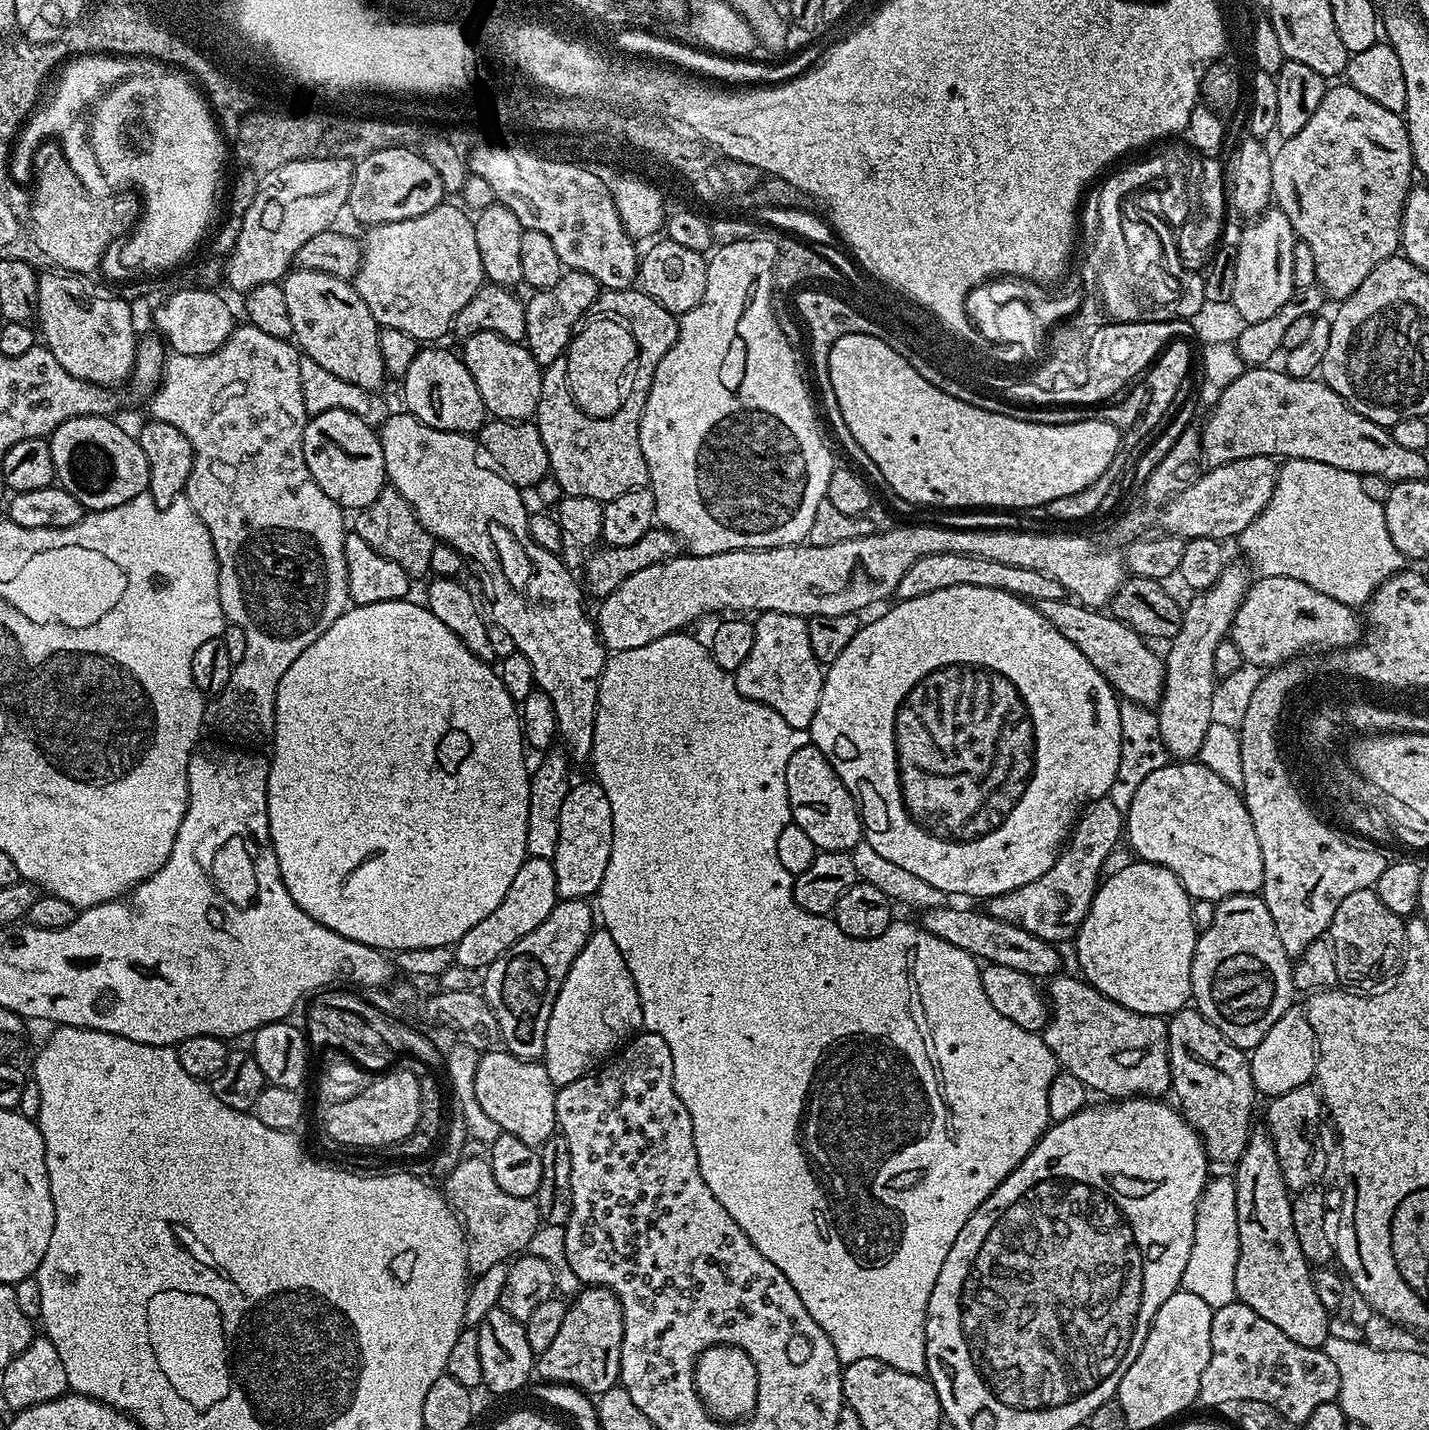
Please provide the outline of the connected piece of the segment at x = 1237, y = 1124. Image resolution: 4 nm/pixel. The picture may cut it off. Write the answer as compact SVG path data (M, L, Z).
M1185 1006L1172 1013L1167 1025L1171 1095L1176 1095L1179 1111L1200 1135L1209 1161L1235 1165L1254 1130L1252 1107L1258 1101L1249 1053L1234 1046L1234 1042L1195 1007Z

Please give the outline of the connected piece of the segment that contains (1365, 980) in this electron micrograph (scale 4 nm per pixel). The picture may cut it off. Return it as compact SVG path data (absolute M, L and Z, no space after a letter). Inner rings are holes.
M1371 888L1354 890L1354 894L1342 898L1338 910L1334 910L1334 918L1326 933L1332 945L1339 983L1352 990L1360 990L1363 989L1363 984L1376 984L1379 980L1386 979L1391 972L1393 975L1399 969L1404 954L1404 925L1401 916L1394 914L1394 910L1389 910Z

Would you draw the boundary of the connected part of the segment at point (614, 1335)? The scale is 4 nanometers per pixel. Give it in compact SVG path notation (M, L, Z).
M595 1286L581 1289L565 1309L562 1326L554 1342L550 1342L548 1349L535 1357L535 1375L549 1384L568 1384L592 1398L599 1398L606 1390L617 1387L620 1378L623 1329L621 1303L610 1289Z

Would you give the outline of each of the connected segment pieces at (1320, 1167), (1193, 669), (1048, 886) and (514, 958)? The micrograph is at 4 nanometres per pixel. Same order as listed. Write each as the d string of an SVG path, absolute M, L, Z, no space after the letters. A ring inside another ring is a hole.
M1305 1086L1295 1088L1281 1096L1271 1097L1268 1104L1268 1125L1266 1131L1272 1138L1274 1150L1278 1156L1282 1178L1286 1186L1293 1192L1300 1192L1303 1188L1308 1188L1311 1184L1316 1184L1320 1180L1320 1175L1328 1168L1328 1156L1324 1153L1324 1144L1320 1141L1320 1112L1322 1116L1322 1101L1320 1093L1315 1087Z
M1229 563L1214 586L1191 597L1193 600L1189 602L1188 608L1186 604L1183 609L1182 626L1167 645L1168 653L1163 653L1164 695L1160 697L1155 713L1165 750L1169 757L1177 761L1198 757L1206 730L1213 722L1211 696L1218 681L1214 670L1215 647L1229 635L1234 614L1248 592L1250 575L1249 569L1244 568Z
M1108 798L1091 801L1080 813L1070 833L1070 839L1065 843L1060 857L1054 862L1054 866L1050 866L1050 870L1046 870L1046 874L1042 874L1042 878L1038 878L1026 886L1018 886L1006 894L987 897L986 911L988 915L1010 922L1022 930L1030 930L1030 934L1049 942L1071 941L1076 935L1077 928L1086 918L1094 894L1102 883L1103 863L1121 843L1125 828L1125 813L1120 812L1118 807L1114 806L1114 802Z
M560 900L550 910L546 922L542 926L534 926L526 938L518 938L506 954L502 954L493 964L488 965L482 972L482 993L484 1000L493 1012L497 1022L499 1039L504 1040L503 1047L509 1056L516 1056L522 1061L539 1061L544 1055L544 1039L546 1038L546 1026L550 1022L550 1014L554 1010L554 998L558 998L558 990L562 990L562 982L566 974L570 974L570 966L574 958L582 950L582 946L588 944L589 938L594 935L592 928L592 916L594 920L594 908L588 900Z

